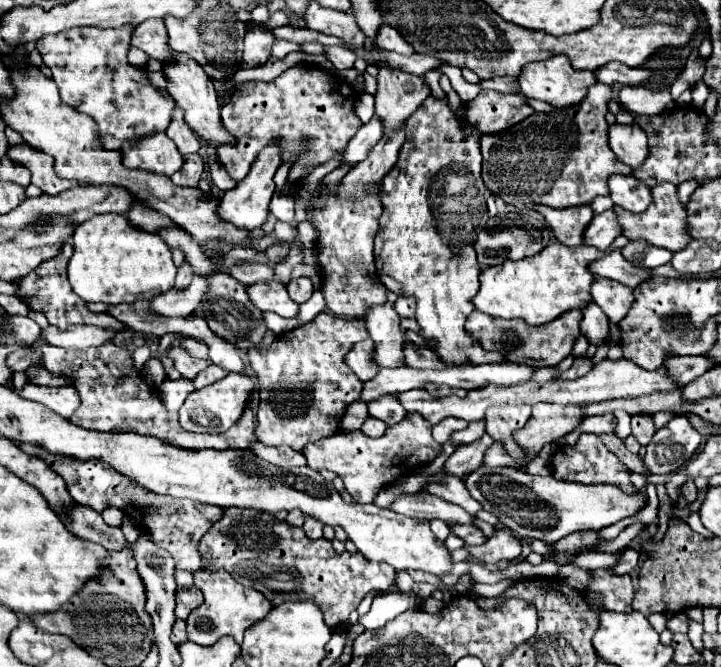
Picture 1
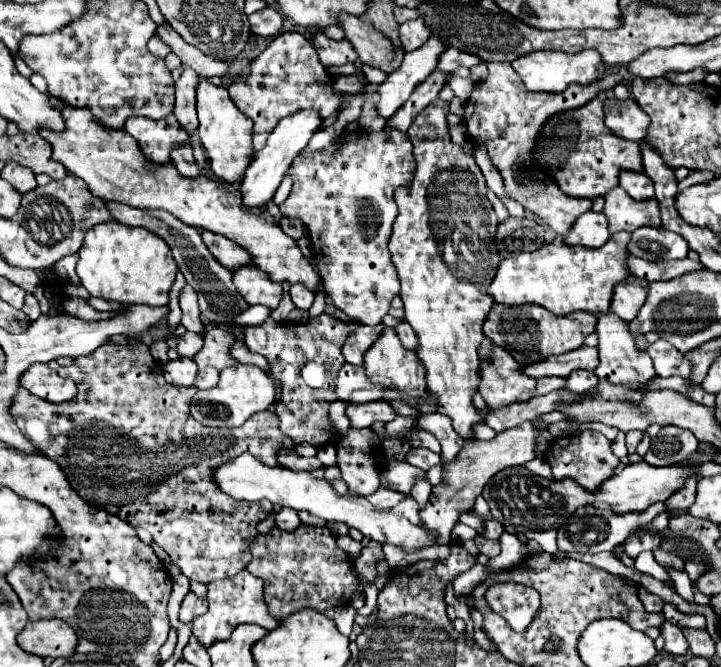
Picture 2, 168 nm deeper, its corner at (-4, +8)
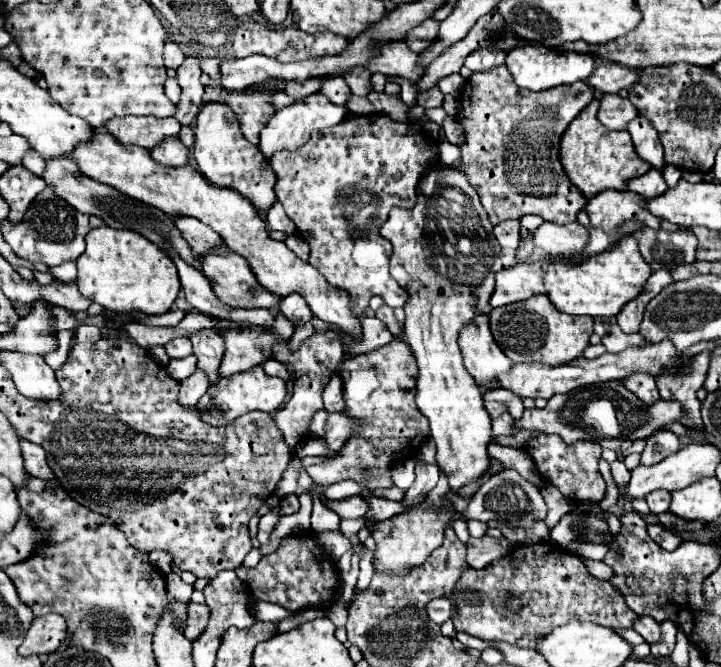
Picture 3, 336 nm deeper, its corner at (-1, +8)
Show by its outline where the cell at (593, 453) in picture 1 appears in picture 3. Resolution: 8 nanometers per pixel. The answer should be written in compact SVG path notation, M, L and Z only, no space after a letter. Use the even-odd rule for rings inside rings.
M540 435L538 439L532 439L524 449L532 457L540 475L548 479L552 485L556 485L564 497L578 499L578 501L594 501L594 503L604 497L606 483L598 469L598 461L602 453L602 447L598 443L578 441L568 445L558 435Z

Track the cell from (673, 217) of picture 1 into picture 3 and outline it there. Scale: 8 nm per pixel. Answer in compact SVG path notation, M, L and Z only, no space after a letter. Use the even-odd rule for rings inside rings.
M602 191L588 201L586 211L590 215L590 225L602 227L602 231L616 231L630 219L660 229L660 219L654 219L654 215L646 211L646 201L632 191Z

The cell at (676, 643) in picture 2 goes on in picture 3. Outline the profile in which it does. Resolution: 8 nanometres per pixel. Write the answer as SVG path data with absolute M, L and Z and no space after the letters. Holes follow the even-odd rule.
M640 617L636 623L634 623L634 631L638 631L646 643L658 643L662 633L660 633L660 625L656 623L656 619L650 619L650 617Z

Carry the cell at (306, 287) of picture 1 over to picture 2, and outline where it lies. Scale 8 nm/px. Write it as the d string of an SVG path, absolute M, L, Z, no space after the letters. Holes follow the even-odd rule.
M297 283L297 285L291 287L291 297L293 297L293 303L295 303L297 309L307 311L313 305L315 295L307 287L301 287L301 283Z

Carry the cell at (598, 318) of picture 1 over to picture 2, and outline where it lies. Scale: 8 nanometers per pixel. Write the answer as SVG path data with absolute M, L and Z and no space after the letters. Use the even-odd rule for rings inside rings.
M609 311L609 315L599 315L599 323L597 323L597 335L599 335L599 355L601 355L601 363L599 367L593 371L599 379L615 383L615 385L623 385L623 387L647 387L655 377L655 369L653 369L653 361L647 355L637 353L635 349L635 341L627 329L627 323L621 323L621 319L617 319L617 315L613 315Z

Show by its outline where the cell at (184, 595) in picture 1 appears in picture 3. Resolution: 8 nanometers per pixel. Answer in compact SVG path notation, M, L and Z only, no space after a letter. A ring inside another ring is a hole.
M190 601L190 607L188 607L188 619L186 619L186 629L184 629L184 635L194 641L206 627L208 623L208 605L198 605L198 603L192 603Z

